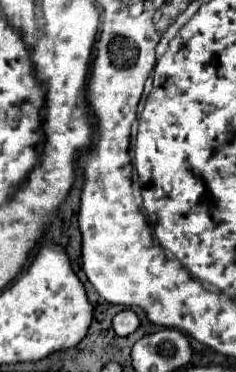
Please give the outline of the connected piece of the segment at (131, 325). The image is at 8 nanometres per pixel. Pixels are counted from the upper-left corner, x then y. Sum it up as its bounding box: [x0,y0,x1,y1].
[113,310,139,336]

